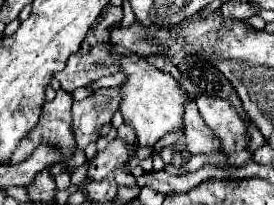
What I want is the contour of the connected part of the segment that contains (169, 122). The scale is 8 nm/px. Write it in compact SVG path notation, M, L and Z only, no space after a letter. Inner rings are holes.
M123 58L121 72L127 76L127 82L121 86L123 90L123 102L121 102L121 114L125 122L129 122L135 128L137 144L139 146L153 146L157 142L157 136L177 132L179 136L185 136L183 130L183 114L185 104L193 100L189 96L177 78L173 78L169 72L163 72L151 64L145 62L145 58Z

